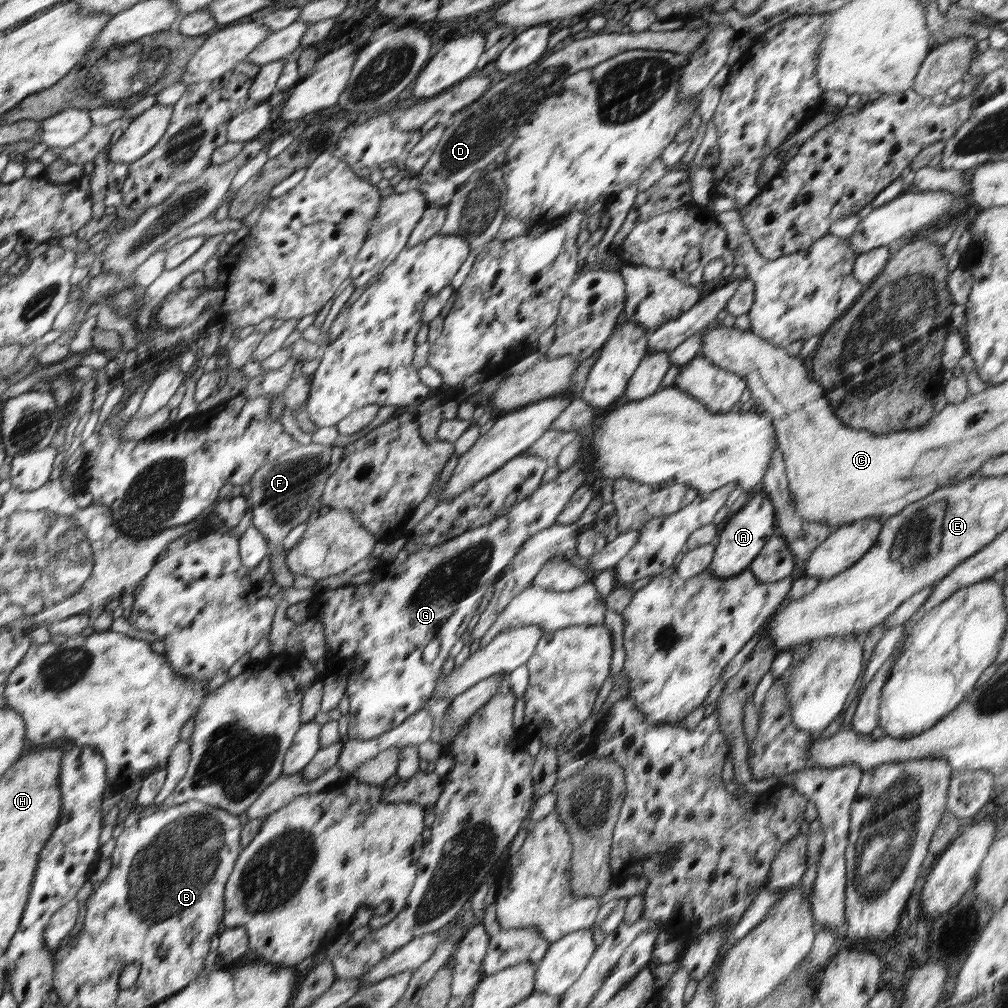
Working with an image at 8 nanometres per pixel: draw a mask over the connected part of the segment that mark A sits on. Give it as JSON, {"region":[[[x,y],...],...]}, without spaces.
{"region":[[[760,488],[754,492],[752,499],[738,512],[731,514],[721,526],[716,552],[708,569],[710,573],[716,578],[728,578],[742,573],[742,570],[749,569],[756,556],[762,552],[766,542],[777,533],[776,522],[773,502],[769,495]]]}

